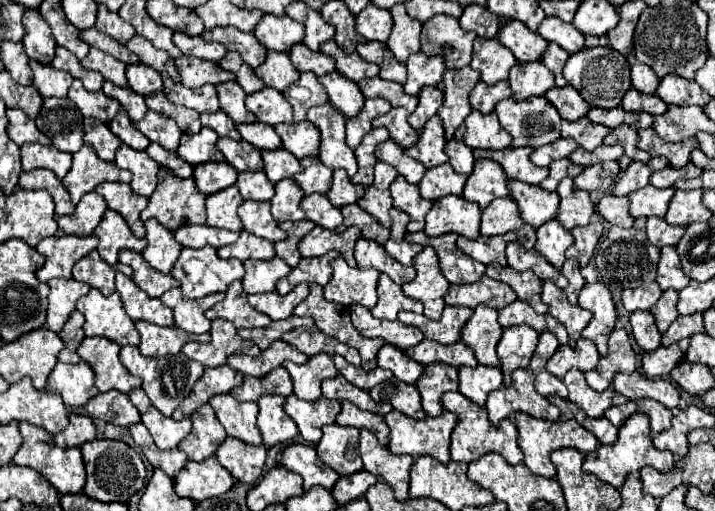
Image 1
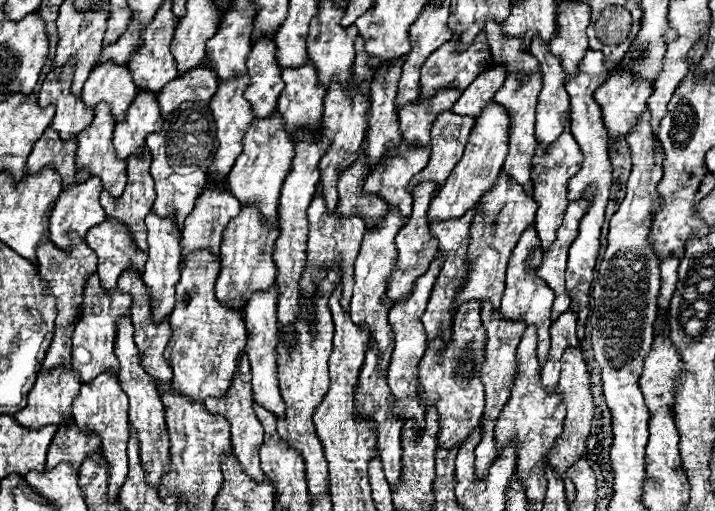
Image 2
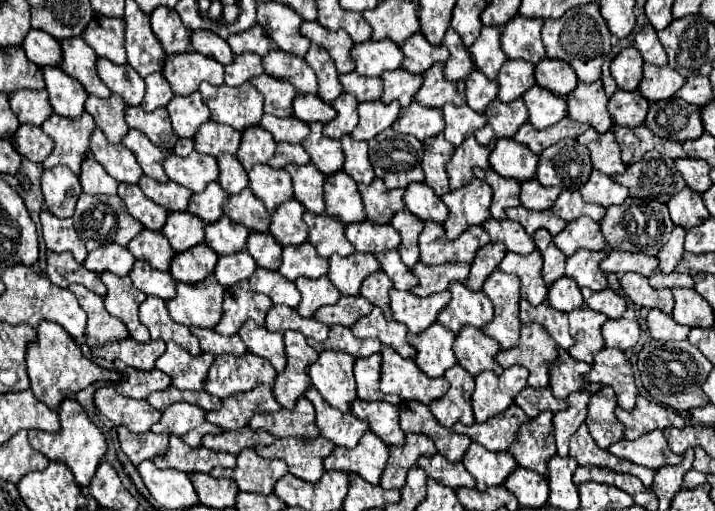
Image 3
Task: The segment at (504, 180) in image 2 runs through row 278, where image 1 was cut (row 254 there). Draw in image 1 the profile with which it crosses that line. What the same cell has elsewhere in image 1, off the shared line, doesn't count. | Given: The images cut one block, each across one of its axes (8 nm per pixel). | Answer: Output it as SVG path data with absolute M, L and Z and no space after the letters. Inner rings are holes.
M506 232L500 236L478 236L476 240L458 236L456 246L468 254L470 258L482 262L482 264L490 264L490 262L498 262L498 264L506 264L506 256L504 256L504 248L508 242L516 240L516 232Z

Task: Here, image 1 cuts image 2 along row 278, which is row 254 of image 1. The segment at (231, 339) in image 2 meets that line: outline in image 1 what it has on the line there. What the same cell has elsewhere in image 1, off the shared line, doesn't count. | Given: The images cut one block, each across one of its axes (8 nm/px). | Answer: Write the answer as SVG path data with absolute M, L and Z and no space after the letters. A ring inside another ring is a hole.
M210 246L198 250L182 248L172 266L172 276L180 280L186 298L204 298L208 294L226 292L234 280L242 280L244 266L236 258L218 258L216 248Z

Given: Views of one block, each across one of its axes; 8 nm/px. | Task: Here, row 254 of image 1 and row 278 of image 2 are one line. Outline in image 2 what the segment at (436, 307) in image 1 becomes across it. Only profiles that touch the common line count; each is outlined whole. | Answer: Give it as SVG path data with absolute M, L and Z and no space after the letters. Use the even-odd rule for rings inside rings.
M444 254L436 256L436 260L426 270L426 274L416 278L414 288L408 294L408 298L400 300L396 306L392 306L390 314L388 314L388 320L392 324L392 332L394 332L394 352L392 352L392 360L388 366L388 386L396 398L394 412L396 412L396 416L402 416L402 420L414 418L418 428L424 426L424 416L426 416L426 408L420 402L422 392L420 392L420 384L418 384L418 370L420 370L418 366L428 350L428 336L424 332L424 326L420 324L420 316L426 310L426 302L428 302L432 284L436 282L436 276L440 274L440 264L444 264Z

